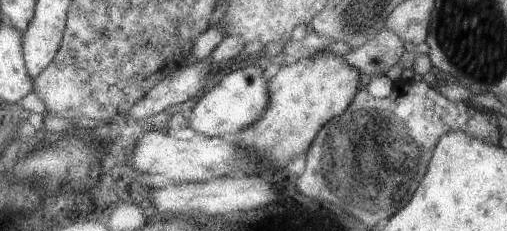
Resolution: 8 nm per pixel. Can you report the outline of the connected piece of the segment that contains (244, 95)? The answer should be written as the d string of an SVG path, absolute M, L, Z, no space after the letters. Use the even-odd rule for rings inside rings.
M260 59L254 67L231 72L210 91L200 94L197 103L185 114L188 127L211 137L231 137L258 120L270 102L268 82L262 77L265 64Z

